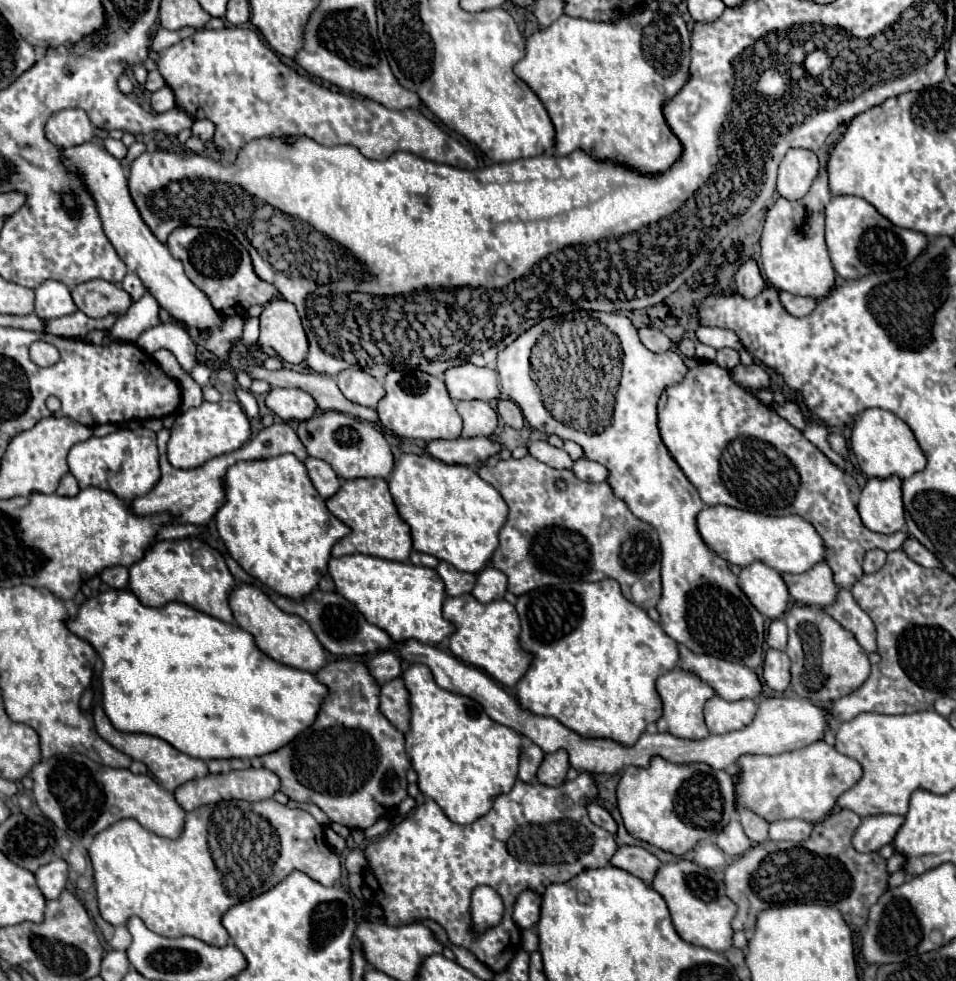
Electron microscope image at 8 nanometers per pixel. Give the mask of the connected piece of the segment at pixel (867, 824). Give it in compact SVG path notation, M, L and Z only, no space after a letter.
M877 815L877 817L865 817L855 829L851 843L855 849L861 853L871 853L877 851L879 847L887 845L893 841L897 829L901 827L903 817L899 815Z

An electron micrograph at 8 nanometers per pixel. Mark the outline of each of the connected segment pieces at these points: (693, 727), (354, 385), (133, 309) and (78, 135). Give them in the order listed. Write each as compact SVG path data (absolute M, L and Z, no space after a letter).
M673 669L657 679L657 693L663 703L663 715L657 721L657 731L659 733L671 733L675 737L683 739L705 739L709 735L705 721L703 721L703 705L707 699L715 695L715 691L701 681L697 675L687 673L683 669Z
M347 369L337 375L337 385L341 393L357 405L375 409L377 403L383 399L383 381L375 379L373 375L365 373L363 369Z
M145 293L139 301L135 301L117 321L115 325L109 329L109 335L115 339L123 339L123 341L131 341L135 343L137 337L149 329L159 325L159 305L155 301L155 297L151 297L150 293Z
M63 109L51 115L45 135L57 147L73 147L93 139L93 125L83 109Z

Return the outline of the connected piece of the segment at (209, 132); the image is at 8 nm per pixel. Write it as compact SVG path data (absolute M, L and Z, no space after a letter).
M203 119L203 121L195 121L193 123L193 127L191 127L191 133L193 133L193 137L199 137L201 141L211 141L211 137L213 137L213 123L211 121L207 121L207 119Z

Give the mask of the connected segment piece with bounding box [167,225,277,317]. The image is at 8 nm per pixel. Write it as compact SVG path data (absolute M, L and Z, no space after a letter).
M183 225L169 235L167 247L183 263L189 281L207 295L213 309L223 317L245 315L251 305L267 305L277 295L277 289L253 271L247 249L229 231Z

